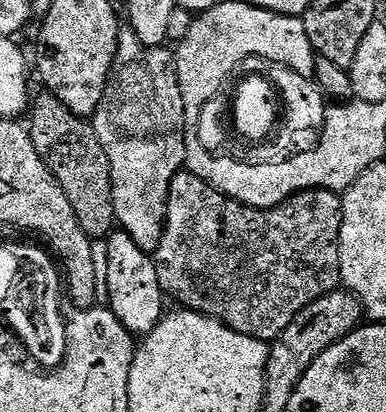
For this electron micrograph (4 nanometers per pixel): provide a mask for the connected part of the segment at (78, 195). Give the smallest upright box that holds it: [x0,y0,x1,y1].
[27,93,115,240]

